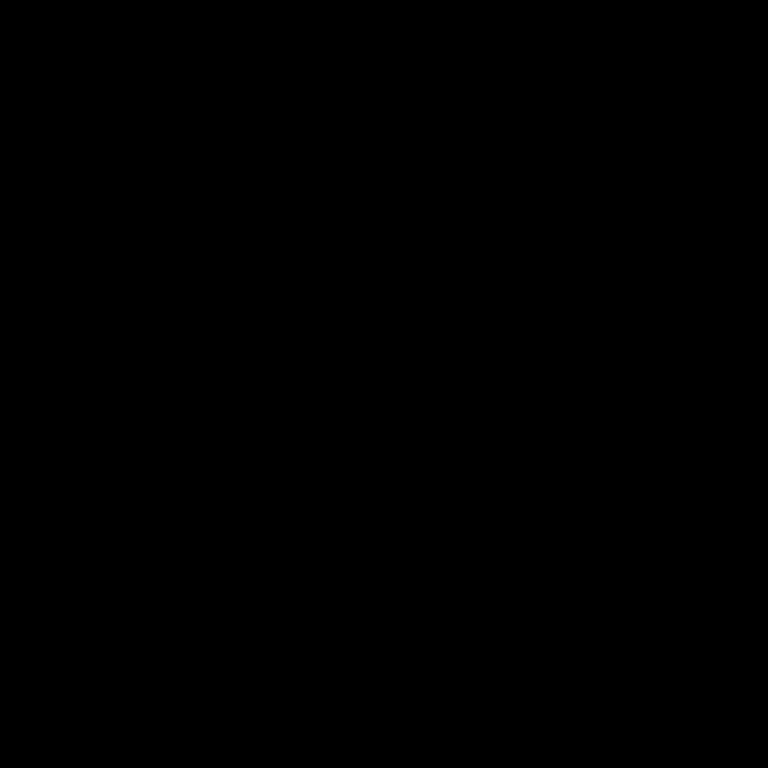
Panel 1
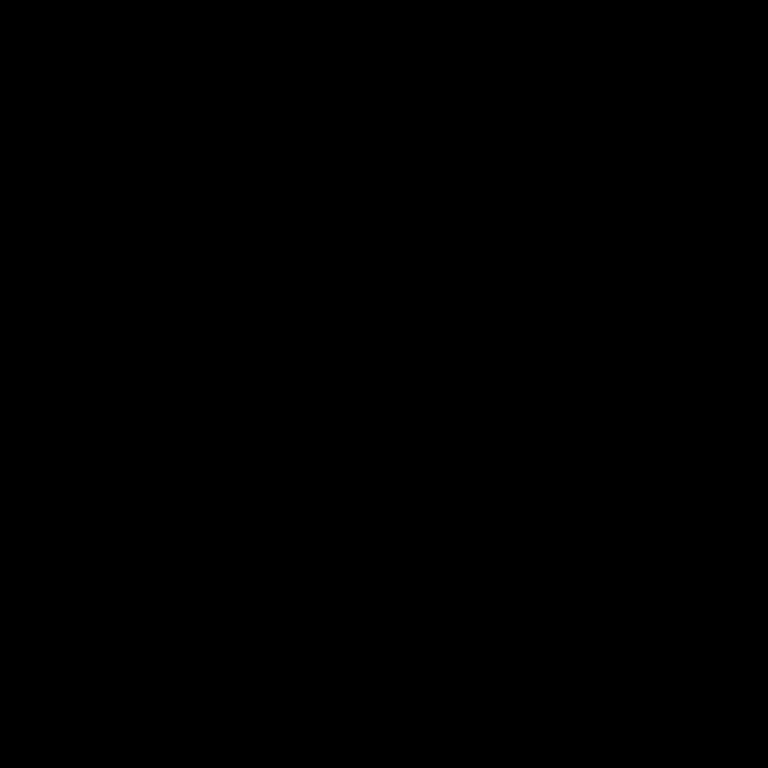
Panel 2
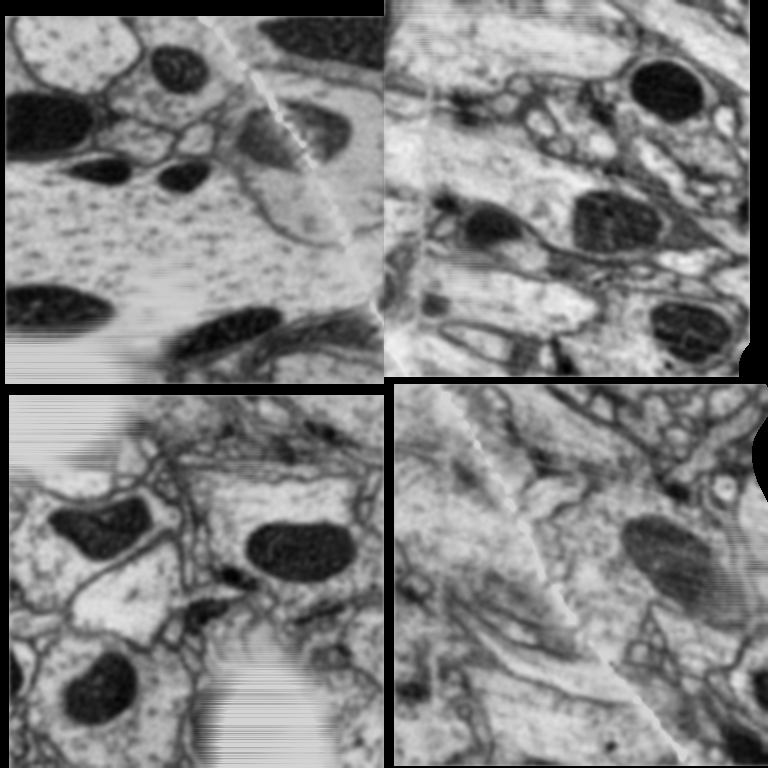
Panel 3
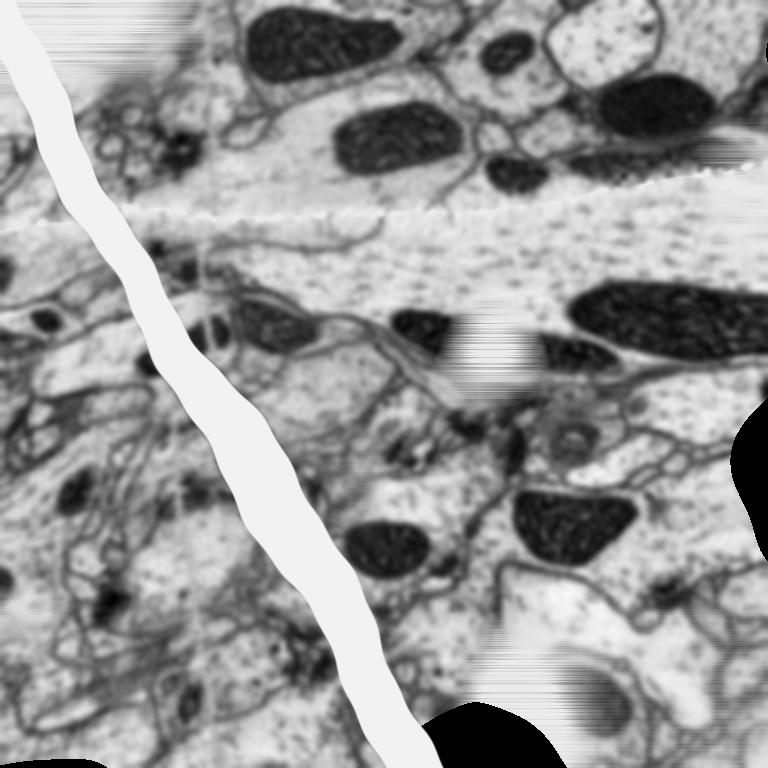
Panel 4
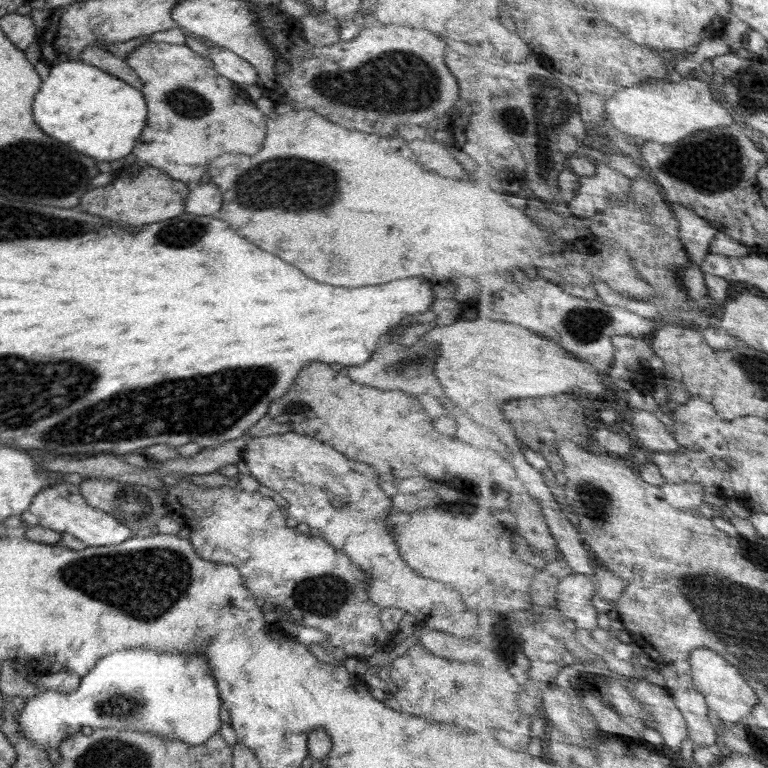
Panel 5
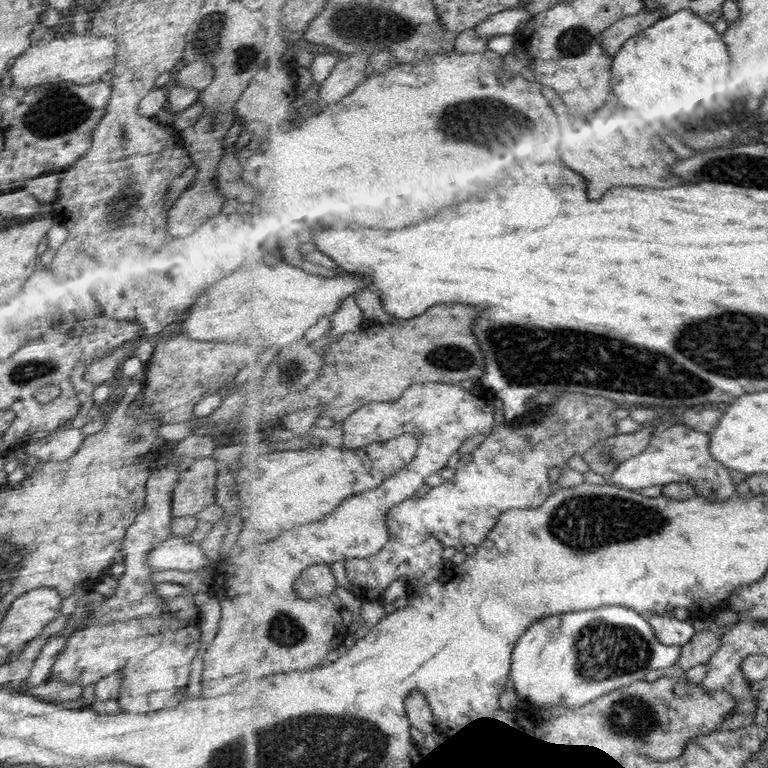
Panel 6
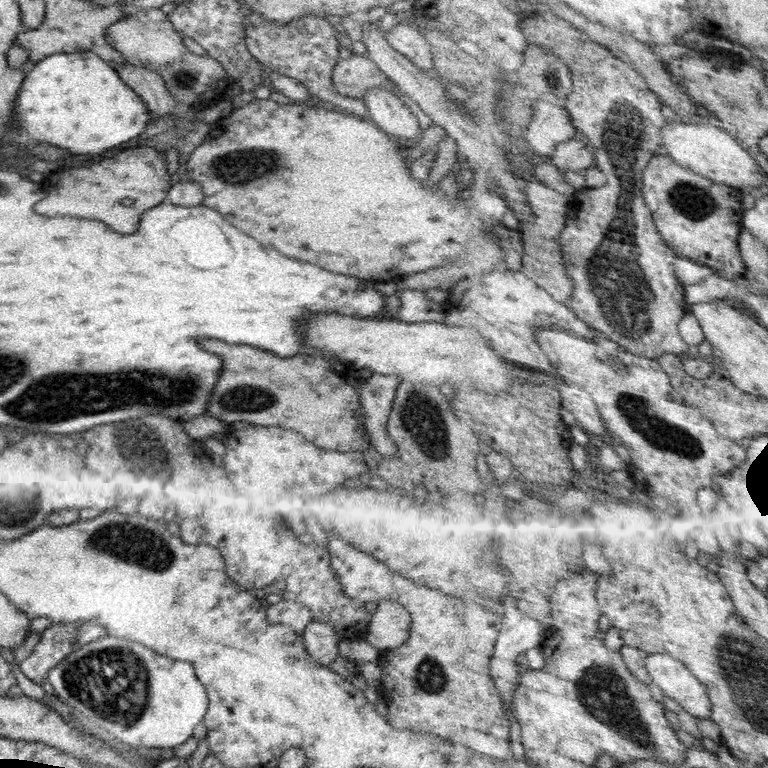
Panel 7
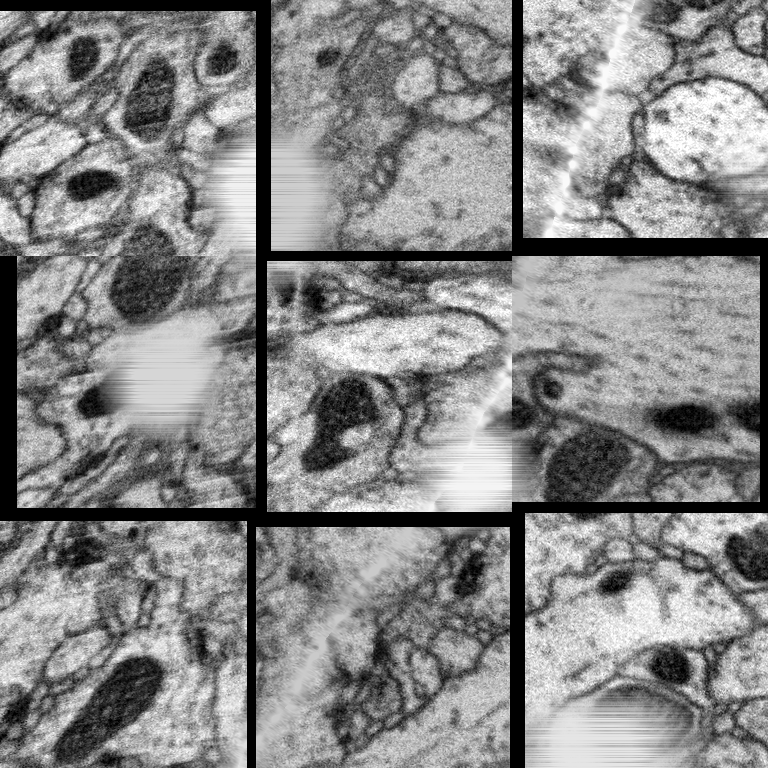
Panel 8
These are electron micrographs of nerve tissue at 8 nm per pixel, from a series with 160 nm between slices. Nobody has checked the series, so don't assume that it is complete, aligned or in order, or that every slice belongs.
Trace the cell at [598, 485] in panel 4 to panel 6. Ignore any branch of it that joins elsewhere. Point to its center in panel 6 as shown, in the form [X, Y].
[675, 454]

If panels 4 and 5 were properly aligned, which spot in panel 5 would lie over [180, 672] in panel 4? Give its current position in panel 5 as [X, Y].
[511, 689]

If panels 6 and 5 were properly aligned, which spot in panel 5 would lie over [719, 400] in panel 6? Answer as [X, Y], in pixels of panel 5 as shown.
[17, 452]

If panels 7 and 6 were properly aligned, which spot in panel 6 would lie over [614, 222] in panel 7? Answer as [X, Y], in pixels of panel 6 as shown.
[136, 148]

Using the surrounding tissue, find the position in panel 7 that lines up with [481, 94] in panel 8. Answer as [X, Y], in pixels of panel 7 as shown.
[306, 97]

